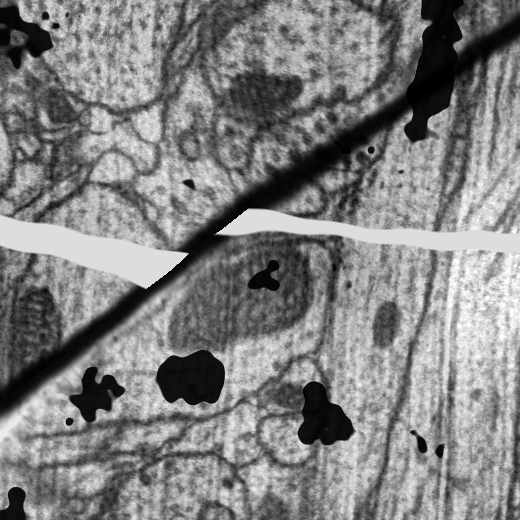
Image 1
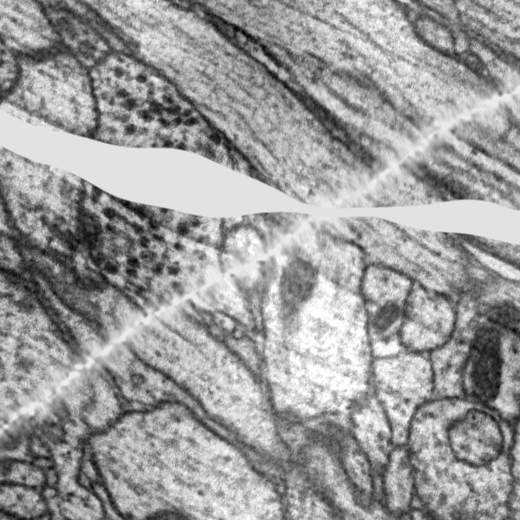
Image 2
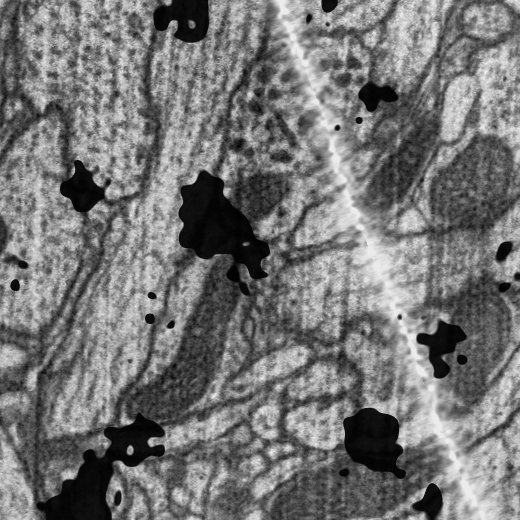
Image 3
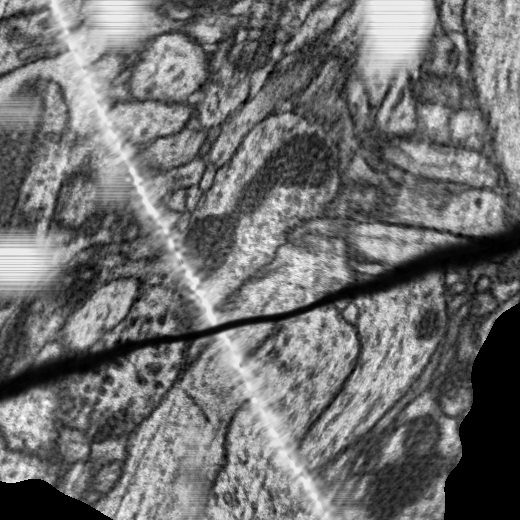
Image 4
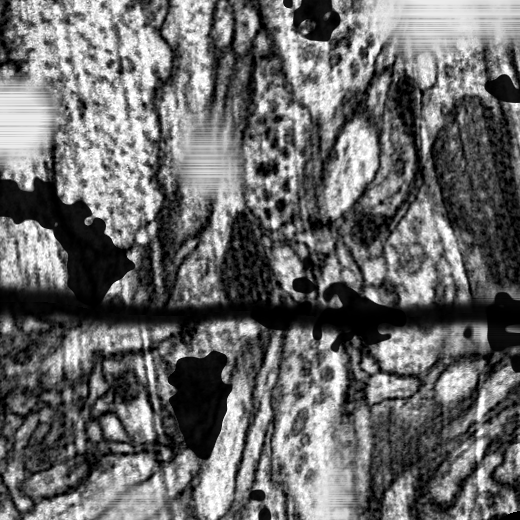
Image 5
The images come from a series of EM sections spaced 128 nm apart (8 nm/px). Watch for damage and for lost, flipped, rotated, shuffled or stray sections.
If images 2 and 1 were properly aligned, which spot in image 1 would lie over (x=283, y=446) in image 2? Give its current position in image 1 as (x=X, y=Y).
(x=134, y=329)

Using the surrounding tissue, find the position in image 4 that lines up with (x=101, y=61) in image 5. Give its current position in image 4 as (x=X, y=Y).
(x=238, y=505)

